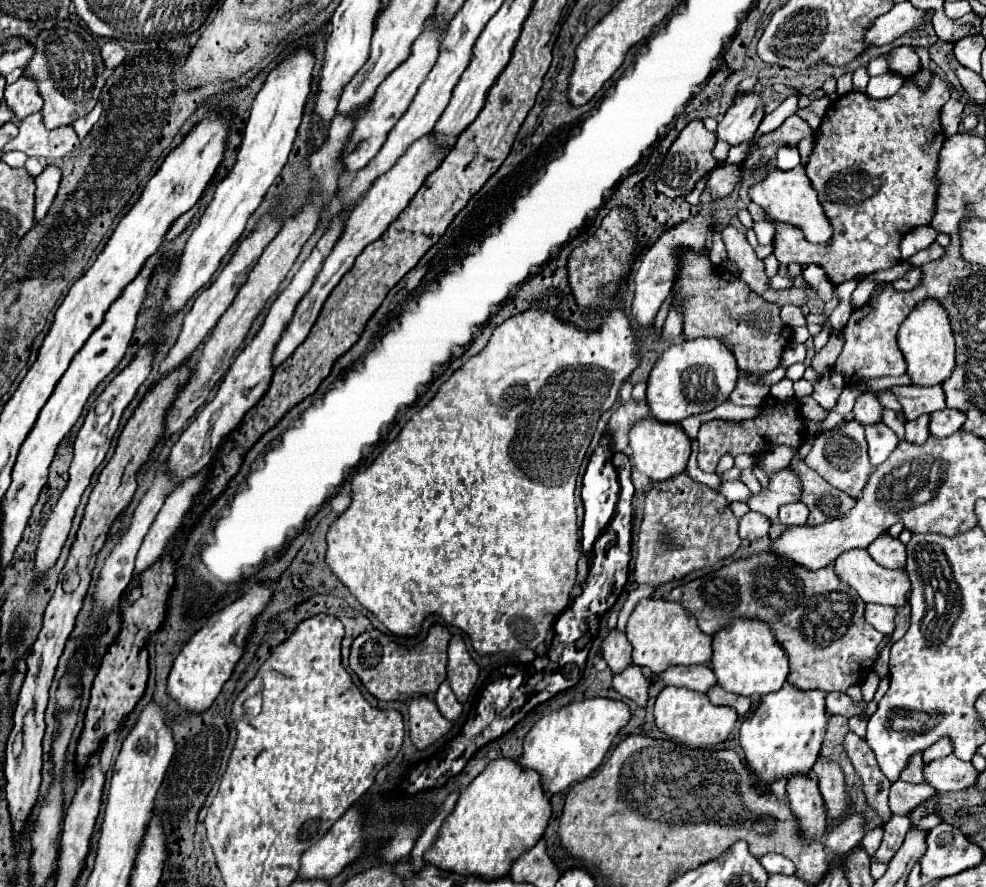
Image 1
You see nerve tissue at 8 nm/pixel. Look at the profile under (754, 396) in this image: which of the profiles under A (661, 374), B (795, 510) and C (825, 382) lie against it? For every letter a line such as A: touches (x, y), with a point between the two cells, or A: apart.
A: touches (735, 387)
B: apart
C: apart

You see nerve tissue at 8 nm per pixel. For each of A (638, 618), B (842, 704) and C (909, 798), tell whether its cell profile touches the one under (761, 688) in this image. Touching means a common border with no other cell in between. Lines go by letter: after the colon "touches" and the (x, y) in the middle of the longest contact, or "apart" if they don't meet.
A: touches (712, 650)
B: apart
C: apart

